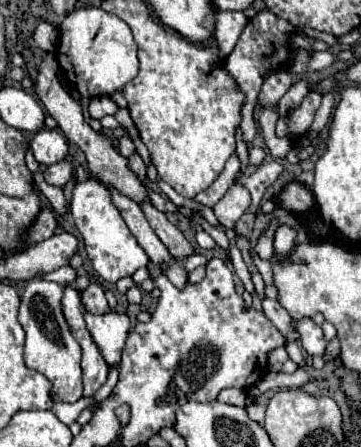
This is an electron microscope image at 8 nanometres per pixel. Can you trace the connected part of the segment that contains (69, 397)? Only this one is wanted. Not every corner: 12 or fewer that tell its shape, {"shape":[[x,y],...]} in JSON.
{"shape":[[30,279],[18,321],[26,367],[54,401],[82,397],[82,349],[62,315],[62,287]]}

